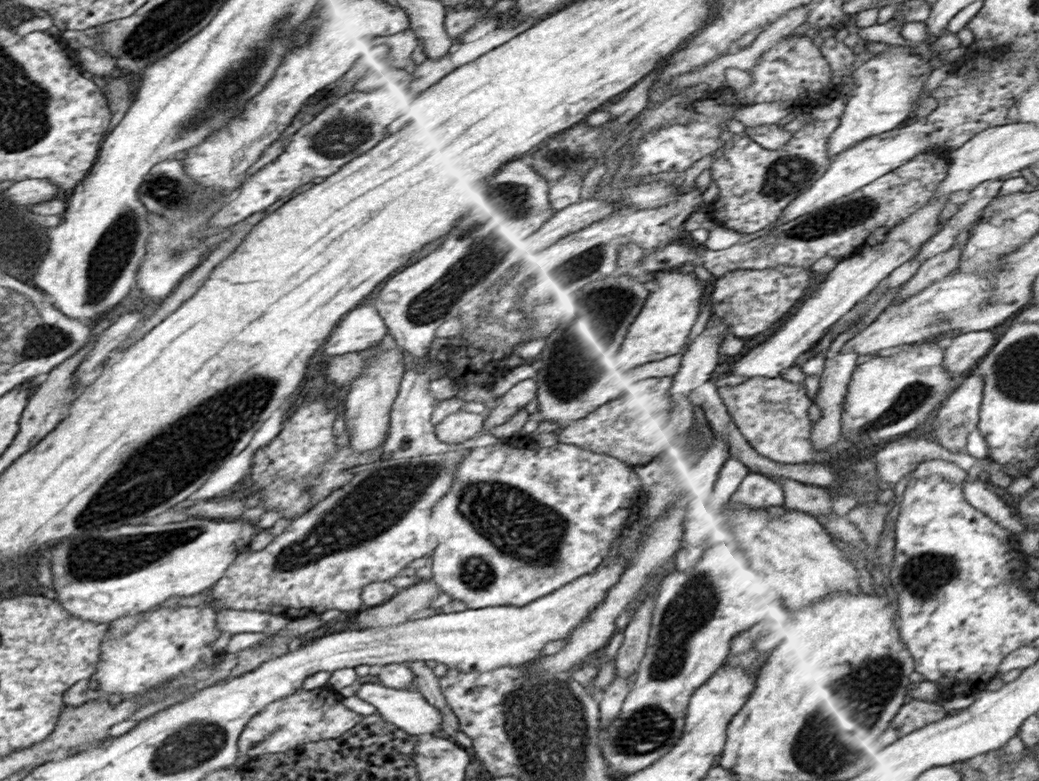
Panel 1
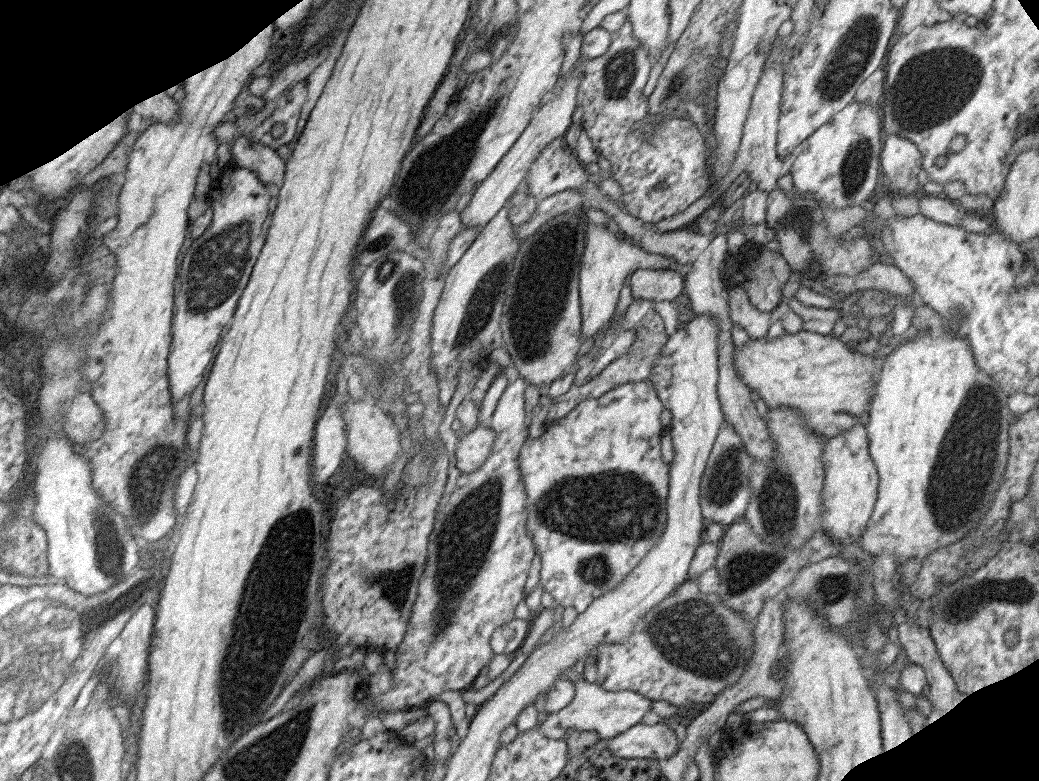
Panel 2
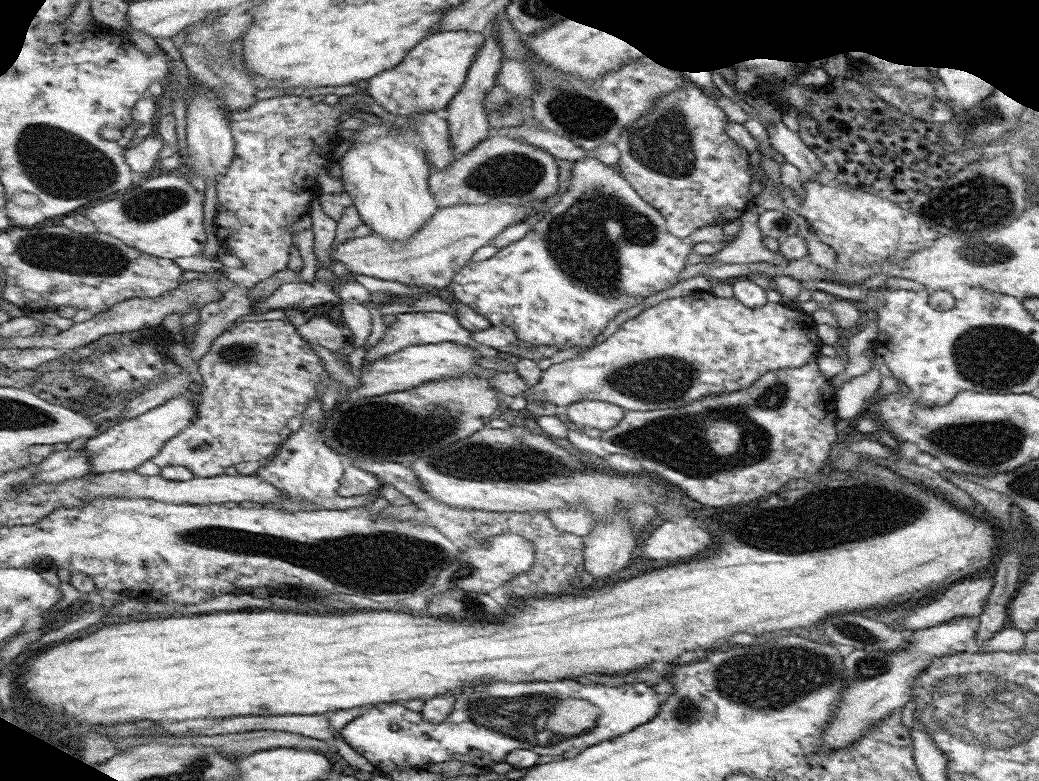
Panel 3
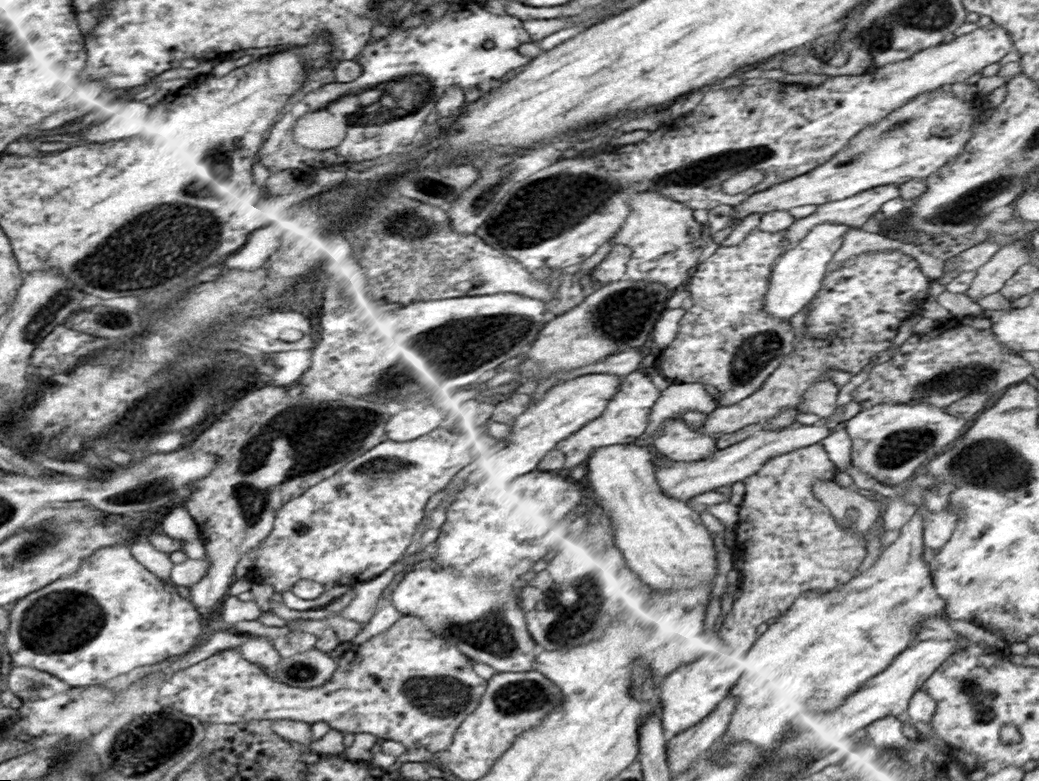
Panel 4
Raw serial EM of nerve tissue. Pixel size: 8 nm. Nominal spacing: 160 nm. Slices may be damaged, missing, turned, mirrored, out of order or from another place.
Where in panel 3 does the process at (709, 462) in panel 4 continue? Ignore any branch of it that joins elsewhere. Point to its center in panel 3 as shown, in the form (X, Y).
(432, 257)

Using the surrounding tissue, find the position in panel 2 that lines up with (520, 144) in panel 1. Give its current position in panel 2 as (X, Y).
(386, 189)

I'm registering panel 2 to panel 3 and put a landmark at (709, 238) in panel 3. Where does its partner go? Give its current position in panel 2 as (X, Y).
(569, 629)

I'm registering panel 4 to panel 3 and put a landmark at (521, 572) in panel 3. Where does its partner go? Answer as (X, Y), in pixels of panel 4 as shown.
(420, 247)

